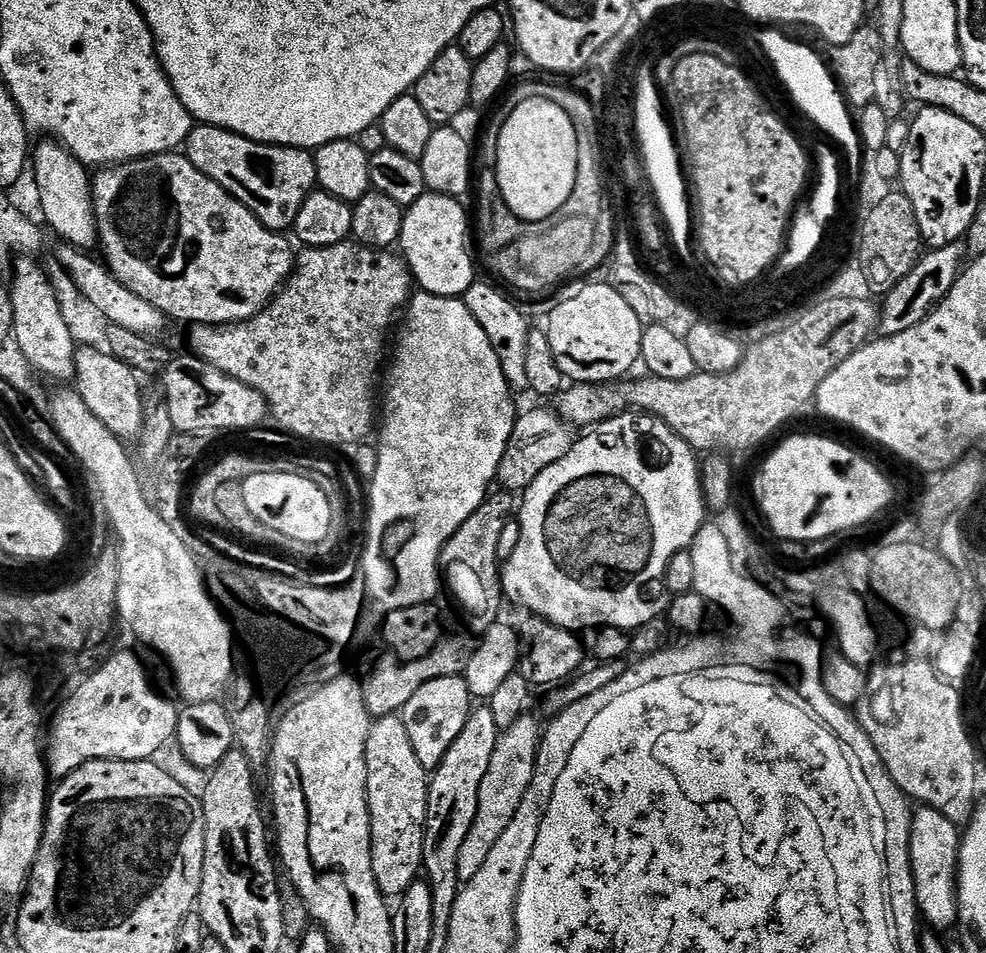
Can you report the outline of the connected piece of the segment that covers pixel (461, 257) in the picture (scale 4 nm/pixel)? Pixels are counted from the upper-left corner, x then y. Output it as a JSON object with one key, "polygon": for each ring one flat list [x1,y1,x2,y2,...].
{"polygon":[[425,194,418,198,404,213,402,234,400,235,399,251,402,259,412,273,412,279,423,291,433,292,435,296,463,297,464,292,477,279,472,269,472,256,468,253,468,232,470,236,470,216,464,213,464,208,455,196]]}

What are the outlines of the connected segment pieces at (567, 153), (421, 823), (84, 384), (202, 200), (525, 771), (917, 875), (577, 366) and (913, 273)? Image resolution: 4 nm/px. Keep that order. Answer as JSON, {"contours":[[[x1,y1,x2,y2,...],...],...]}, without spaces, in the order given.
{"contours":[[[542,98,524,100,522,106,508,114,494,144,496,181,502,198,519,220,551,221,557,215,555,212,573,199,576,176,581,175,578,134,562,106]],[[396,714,390,716,377,717,370,725,369,734,365,746,365,763,367,764,367,806,370,810,370,822,372,823,372,869,376,885,381,894,386,898,399,898,403,896,407,888,417,883,422,872,424,862,424,827,426,826,426,814,428,813,428,770,418,762,417,755,414,754,413,746,410,744,409,735,406,734,403,719]],[[77,347,74,390,86,402,90,414,102,421,114,435,128,442,139,437,144,427,144,411,140,397,141,381,132,368,107,350,99,347]],[[163,152,157,156,131,160,125,164,104,166,97,172,100,173,97,176,95,173,91,177,92,213,96,219,98,248,104,251,103,263,122,286,128,287,134,294,164,312,173,321,185,320,188,326,195,326,197,324,237,324,243,320,249,320,271,302,273,296,284,287,285,280,291,276,294,267,294,251,292,252,291,246,284,241,285,237,267,228,251,210,242,206,242,202,238,202,229,192,222,190,218,182,214,182,209,176,198,171,187,156,176,152]],[[529,714,520,715,509,729,497,735,494,754,486,770,486,778,482,778,482,786,478,790,478,810,474,825,470,828,470,834,462,842,462,850,458,850,458,878,461,883,472,881,487,867,487,860,496,844,501,840,515,816,517,819,521,811,520,803,534,778,541,735,542,724]],[[917,807,912,812,912,829,908,839,908,853,912,863,914,894,916,895,916,906,923,923,929,924,929,929,957,927,958,906,956,905,956,871,960,865,960,841,962,839,961,829,946,814,942,814,933,808]],[[588,282,584,284,582,294,556,302,548,316,546,331,550,338,550,350,554,350,554,362,558,362,558,370,562,370,565,378,577,384,606,384,627,377,631,373,628,371,641,363,640,351,645,327,638,314,630,310,630,302,626,302,626,298,622,298,622,294,618,294,611,283]],[[963,243,947,244,941,248,925,251,920,261,882,298,878,308,878,332,881,337,902,334,910,326,918,326,950,294,954,282,960,277,966,264,966,248]]]}

